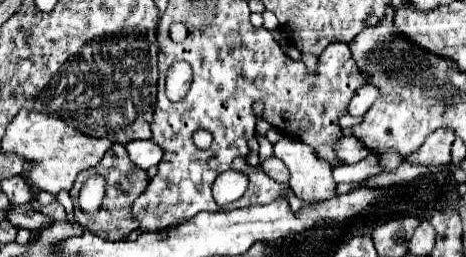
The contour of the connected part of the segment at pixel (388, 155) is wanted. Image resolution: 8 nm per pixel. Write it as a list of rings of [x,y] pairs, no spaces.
[[[386,150],[386,152],[378,154],[378,160],[380,160],[382,172],[394,172],[404,162],[404,158],[396,150]]]

